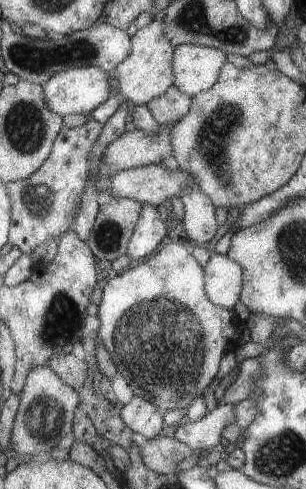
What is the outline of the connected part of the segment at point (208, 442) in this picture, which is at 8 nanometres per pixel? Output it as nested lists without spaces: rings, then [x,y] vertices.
[[[237,403],[217,404],[213,411],[203,415],[199,421],[182,420],[164,433],[179,443],[185,443],[192,450],[199,449],[204,453],[213,450],[218,443],[223,443],[223,429],[235,424],[236,405]]]

